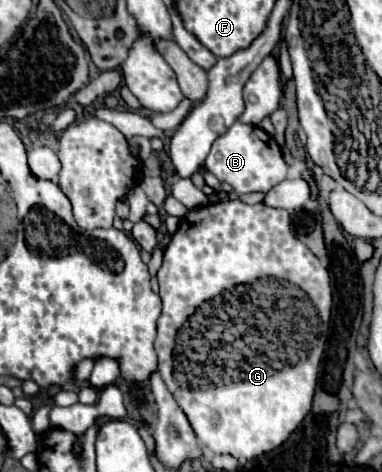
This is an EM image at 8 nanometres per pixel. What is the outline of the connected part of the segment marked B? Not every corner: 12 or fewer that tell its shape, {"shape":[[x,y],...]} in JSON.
{"shape":[[235,121],[205,167],[237,195],[287,177],[277,141]]}

